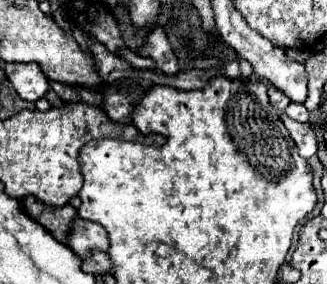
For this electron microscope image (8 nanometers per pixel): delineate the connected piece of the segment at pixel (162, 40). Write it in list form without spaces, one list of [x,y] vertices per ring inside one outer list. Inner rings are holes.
[[[154,28],[154,30],[146,36],[146,44],[144,44],[136,54],[152,58],[164,74],[176,74],[176,72],[180,70],[178,60],[176,60],[176,56],[174,56],[174,50],[170,48],[168,36],[164,34],[162,28]]]

